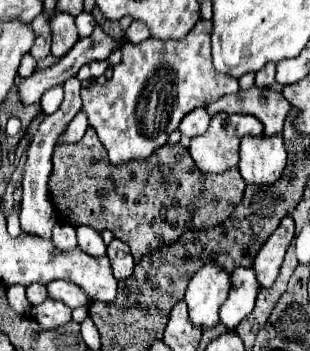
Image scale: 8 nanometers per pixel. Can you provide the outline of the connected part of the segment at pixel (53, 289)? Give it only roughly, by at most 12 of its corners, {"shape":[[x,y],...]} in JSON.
{"shape":[[72,282],[46,284],[48,298],[68,308],[88,304],[88,296]]}

